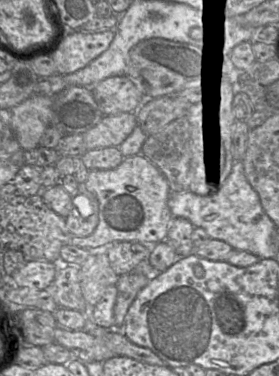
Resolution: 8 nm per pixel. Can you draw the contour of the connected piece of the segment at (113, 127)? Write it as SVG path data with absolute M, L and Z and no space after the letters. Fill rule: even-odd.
M122 113L113 116L104 116L101 121L83 134L86 150L119 147L137 126L135 113Z

